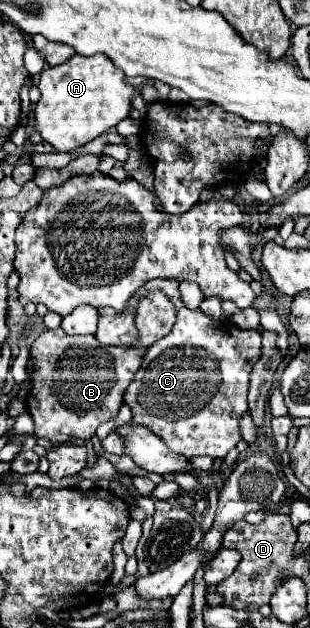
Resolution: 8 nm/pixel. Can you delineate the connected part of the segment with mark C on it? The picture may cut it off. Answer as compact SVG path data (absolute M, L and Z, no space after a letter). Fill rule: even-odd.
M185 305L177 311L177 323L171 333L159 339L143 357L143 365L135 379L125 391L125 403L133 411L133 425L141 425L159 435L169 449L175 449L187 457L209 455L223 459L229 449L241 441L239 419L247 413L247 391L249 375L259 361L261 335L257 331L237 329L229 321L215 321L201 309L187 309Z

